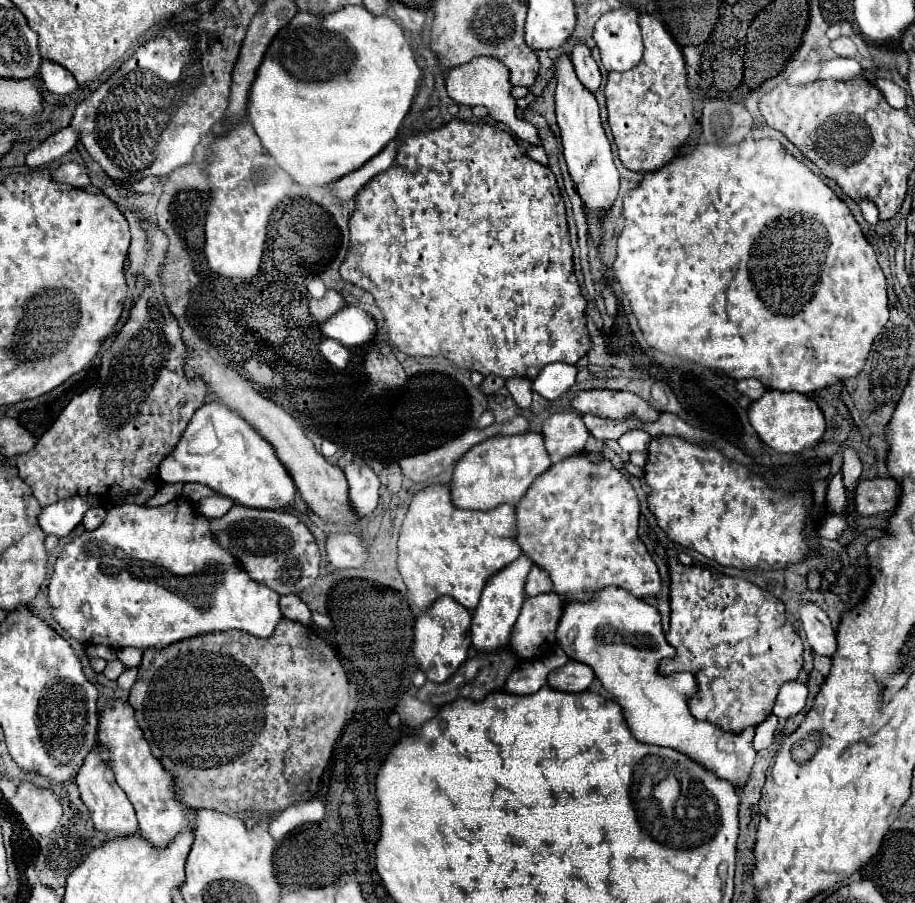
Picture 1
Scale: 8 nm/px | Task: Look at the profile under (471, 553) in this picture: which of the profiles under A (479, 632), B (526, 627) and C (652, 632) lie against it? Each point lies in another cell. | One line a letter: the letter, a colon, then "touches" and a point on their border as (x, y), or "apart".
A: touches (491, 577)
B: apart
C: apart

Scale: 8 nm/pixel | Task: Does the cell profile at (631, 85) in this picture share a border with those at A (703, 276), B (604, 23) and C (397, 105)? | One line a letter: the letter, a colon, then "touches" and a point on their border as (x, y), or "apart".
A: touches (660, 168)
B: touches (642, 54)
C: apart

